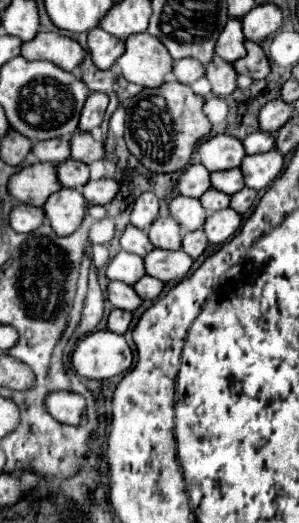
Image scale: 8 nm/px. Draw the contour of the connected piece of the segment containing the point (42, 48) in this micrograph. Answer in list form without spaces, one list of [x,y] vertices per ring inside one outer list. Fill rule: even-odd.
[[[38,32],[30,42],[22,42],[20,56],[26,60],[48,60],[58,68],[72,72],[84,58],[82,46],[56,32]]]

